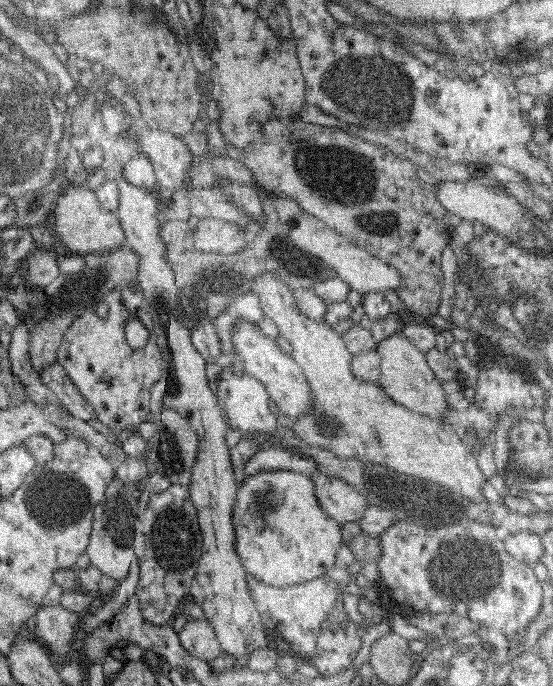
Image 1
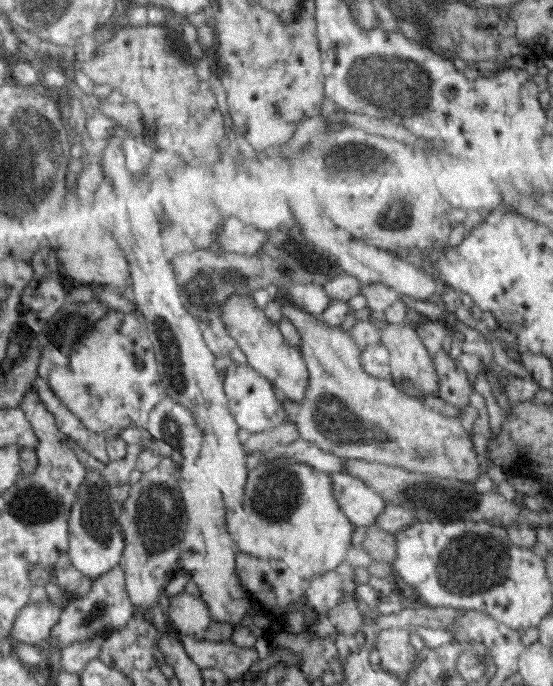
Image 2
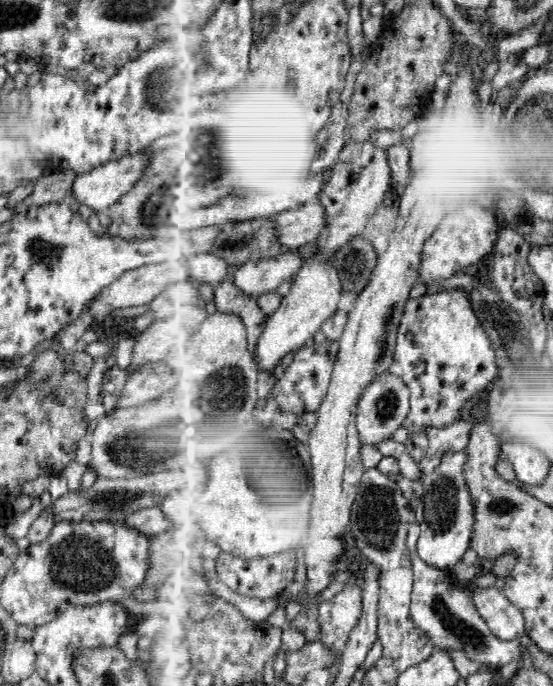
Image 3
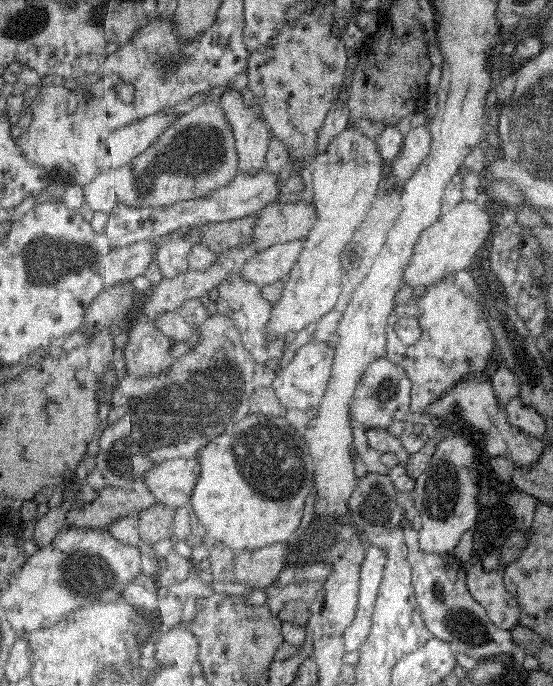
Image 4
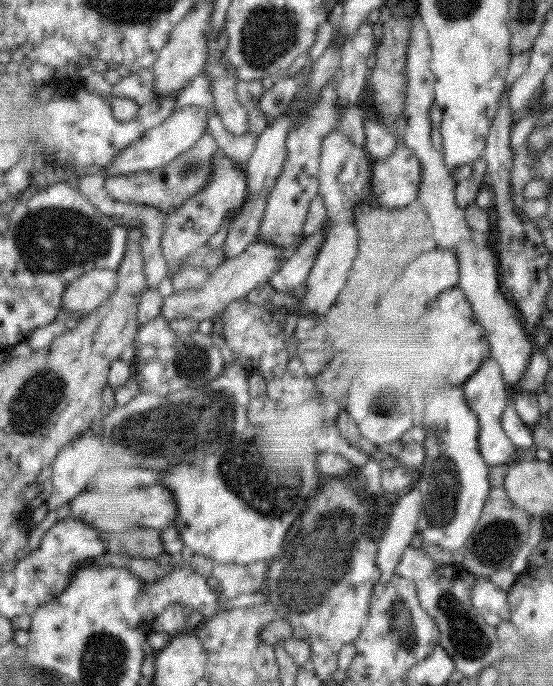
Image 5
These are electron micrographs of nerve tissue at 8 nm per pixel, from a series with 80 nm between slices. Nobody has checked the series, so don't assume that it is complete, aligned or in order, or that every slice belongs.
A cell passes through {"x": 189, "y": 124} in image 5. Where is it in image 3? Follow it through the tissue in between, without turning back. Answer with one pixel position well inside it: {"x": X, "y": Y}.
{"x": 98, "y": 189}

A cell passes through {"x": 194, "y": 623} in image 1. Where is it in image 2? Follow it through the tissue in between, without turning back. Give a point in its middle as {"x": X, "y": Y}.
{"x": 187, "y": 613}

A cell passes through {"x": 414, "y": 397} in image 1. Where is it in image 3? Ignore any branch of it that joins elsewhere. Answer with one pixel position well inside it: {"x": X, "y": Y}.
{"x": 152, "y": 350}

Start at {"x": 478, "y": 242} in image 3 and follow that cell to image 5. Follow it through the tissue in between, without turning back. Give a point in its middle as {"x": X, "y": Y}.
{"x": 417, "y": 289}

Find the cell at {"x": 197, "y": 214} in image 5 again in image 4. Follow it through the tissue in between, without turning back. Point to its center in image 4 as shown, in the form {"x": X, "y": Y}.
{"x": 173, "y": 261}

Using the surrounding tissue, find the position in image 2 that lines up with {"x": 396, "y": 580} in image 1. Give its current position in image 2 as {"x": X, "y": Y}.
{"x": 403, "y": 575}

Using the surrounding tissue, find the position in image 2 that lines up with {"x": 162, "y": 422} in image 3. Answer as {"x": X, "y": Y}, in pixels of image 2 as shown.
{"x": 396, "y": 423}

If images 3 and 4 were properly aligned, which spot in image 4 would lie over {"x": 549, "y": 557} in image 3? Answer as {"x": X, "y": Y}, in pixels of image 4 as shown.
{"x": 547, "y": 549}

